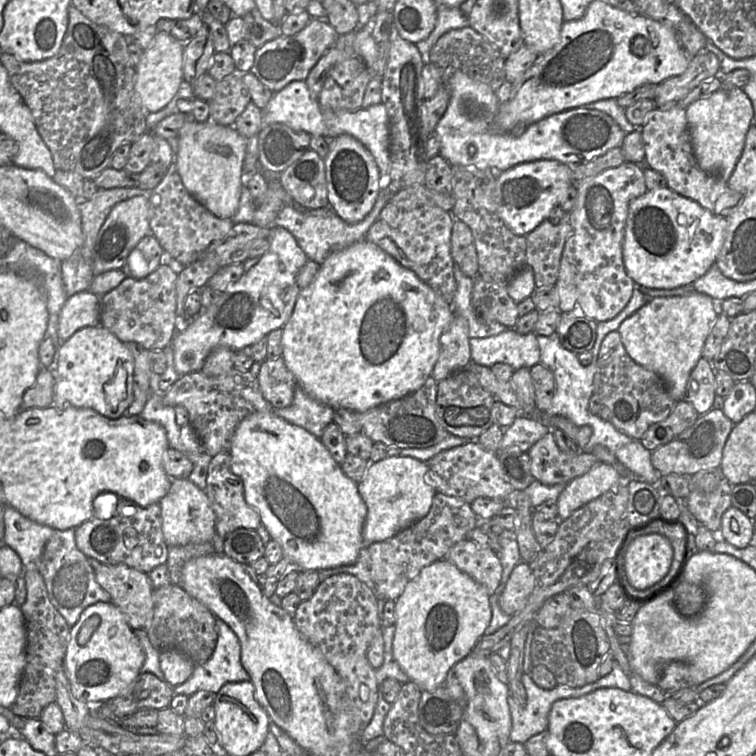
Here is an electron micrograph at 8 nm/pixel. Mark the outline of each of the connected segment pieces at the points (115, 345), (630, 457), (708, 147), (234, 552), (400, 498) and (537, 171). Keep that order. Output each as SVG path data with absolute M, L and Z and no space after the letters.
M102 325L88 326L61 342L58 362L51 371L55 377L53 405L91 408L99 414L117 419L126 414L134 394L134 358L128 347Z
M640 440L631 441L614 454L616 459L639 480L657 484L661 475L652 464L652 452L646 449Z
M723 86L699 97L686 108L693 153L699 167L728 182L743 152L746 134L753 124L754 110L742 88Z
M238 528L224 539L224 552L234 561L251 565L264 557L265 545L256 530Z
M402 455L371 462L364 478L357 484L358 492L367 506L362 533L364 547L392 538L424 517L437 492L429 482L427 462Z
M544 159L518 164L497 174L497 214L514 234L526 236L548 219L556 206L561 206L572 184L572 166L568 164Z

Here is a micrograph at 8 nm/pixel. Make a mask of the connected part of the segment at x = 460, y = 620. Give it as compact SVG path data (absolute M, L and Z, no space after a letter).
M448 558L426 565L417 577L407 583L403 593L396 599L393 655L409 680L417 684L422 691L434 691L443 686L450 669L472 652L491 622L490 596L484 585Z

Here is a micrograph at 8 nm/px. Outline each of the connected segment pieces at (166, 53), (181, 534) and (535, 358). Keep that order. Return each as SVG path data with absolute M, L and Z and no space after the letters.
M157 31L151 45L144 50L135 66L135 93L147 113L165 108L179 91L183 82L184 45L167 33Z
M175 478L168 493L159 501L162 531L168 547L212 542L216 534L215 514L204 490L189 479Z
M509 329L496 336L470 338L471 363L492 367L505 363L516 370L540 363L540 346L535 332L520 334Z

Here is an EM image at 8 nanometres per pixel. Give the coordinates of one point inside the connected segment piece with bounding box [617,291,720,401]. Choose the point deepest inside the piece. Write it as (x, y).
(667, 335)

